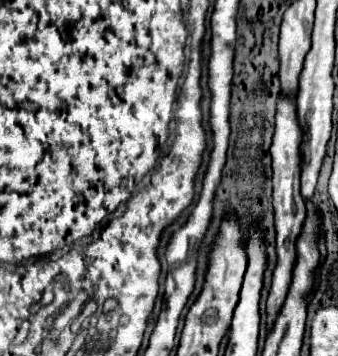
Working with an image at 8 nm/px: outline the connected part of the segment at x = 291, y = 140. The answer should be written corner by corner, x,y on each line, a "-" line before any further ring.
288,99
278,101
278,113
276,113
276,131
270,147
272,155
272,183
274,183
274,227
276,227
276,253
278,263
272,273
272,287
266,301
266,315
268,315
268,331
272,329
284,299
288,295
290,283
292,283
292,269
296,265
296,241
302,233
304,219
306,219
306,203
300,195
300,141
302,141
302,129
298,125
296,117
296,103

